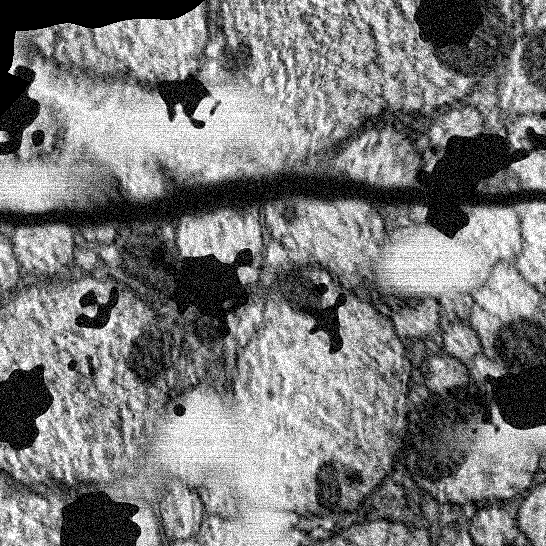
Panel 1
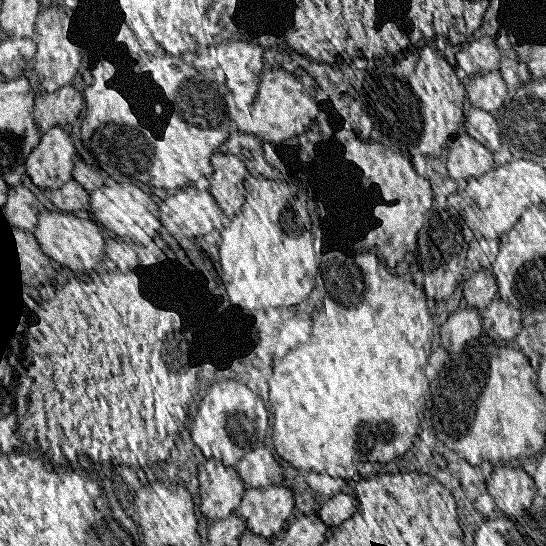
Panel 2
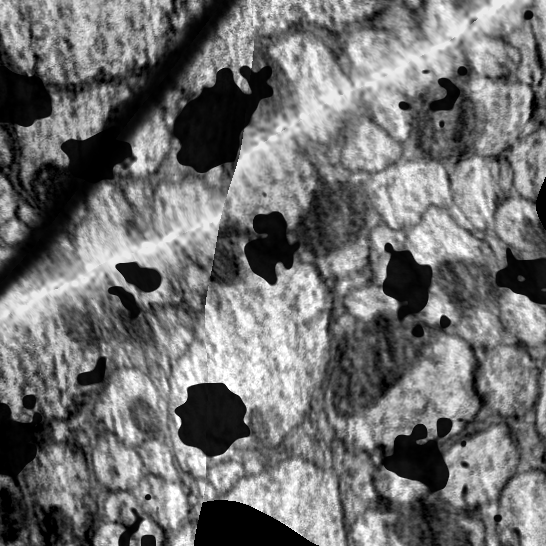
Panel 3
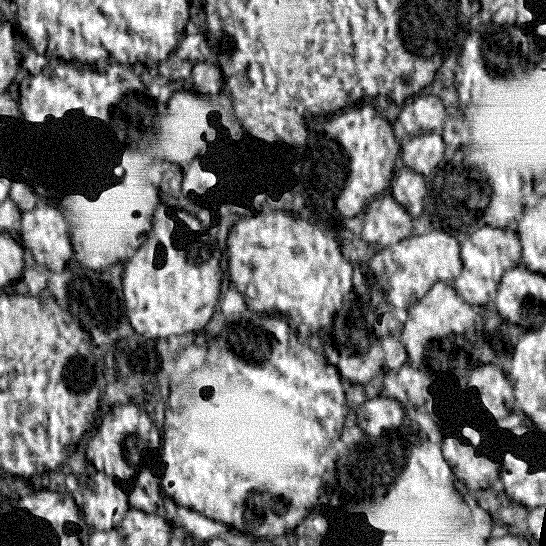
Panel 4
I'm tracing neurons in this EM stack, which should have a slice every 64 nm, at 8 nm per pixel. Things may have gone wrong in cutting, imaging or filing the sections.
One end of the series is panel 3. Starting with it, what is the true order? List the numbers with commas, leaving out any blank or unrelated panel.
3, 1, 4, 2

